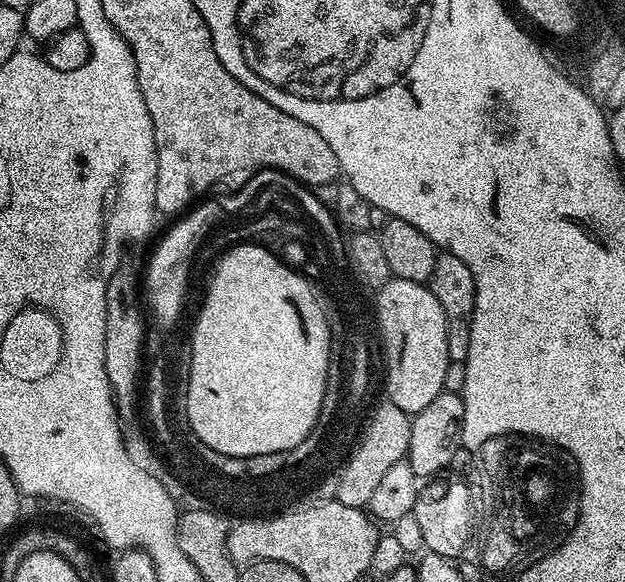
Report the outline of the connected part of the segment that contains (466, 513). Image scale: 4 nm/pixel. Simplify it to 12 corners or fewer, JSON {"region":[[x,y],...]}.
{"region":[[452,473],[418,490],[412,513],[425,551],[460,560],[474,492]]}

